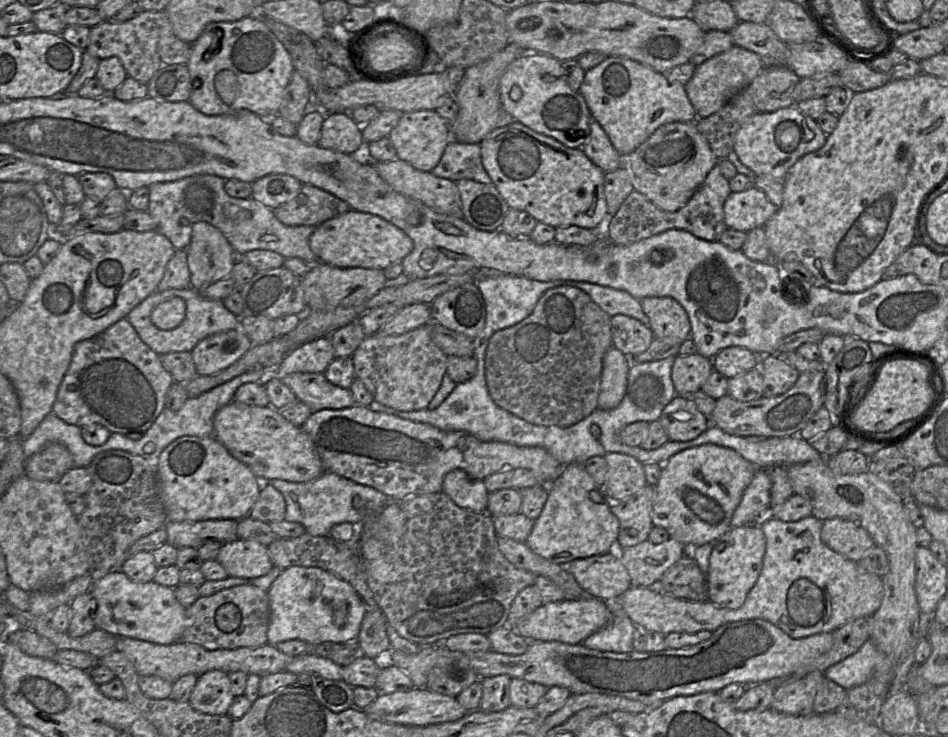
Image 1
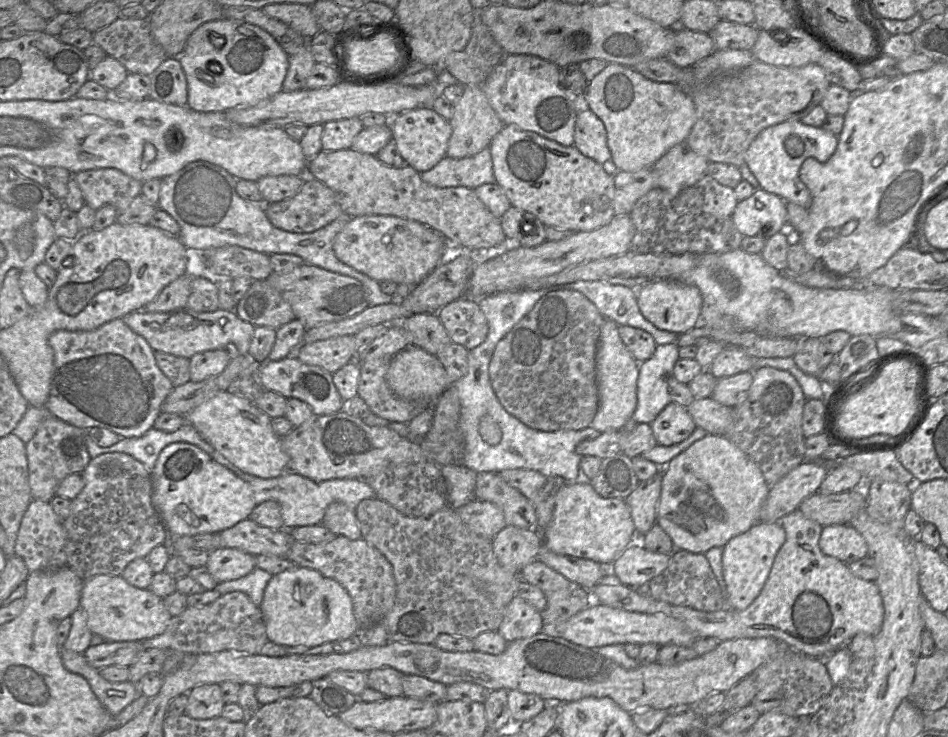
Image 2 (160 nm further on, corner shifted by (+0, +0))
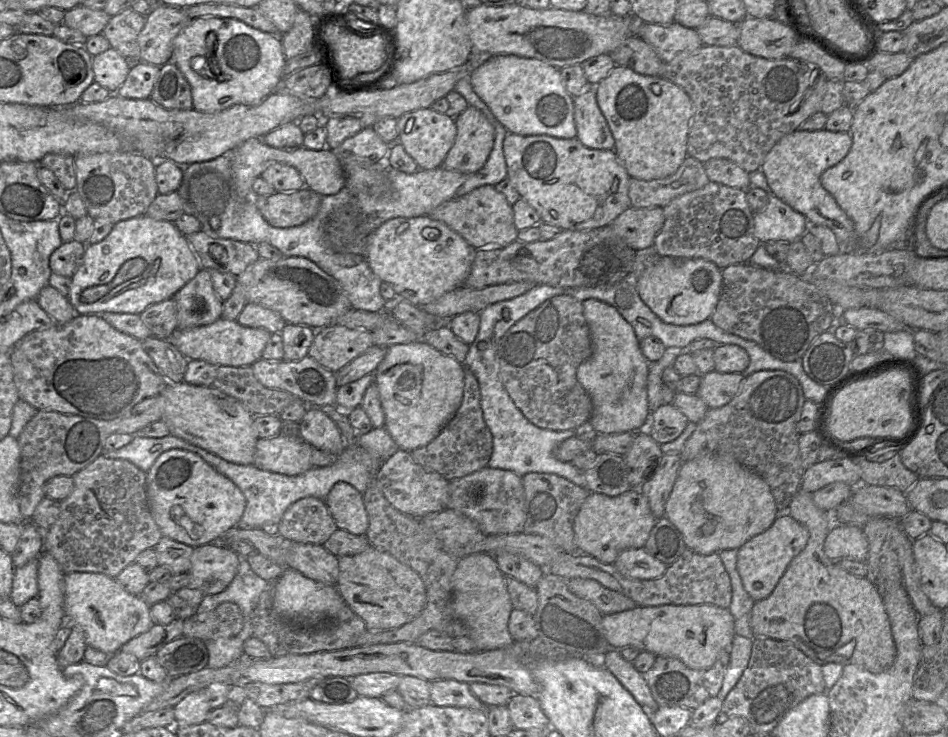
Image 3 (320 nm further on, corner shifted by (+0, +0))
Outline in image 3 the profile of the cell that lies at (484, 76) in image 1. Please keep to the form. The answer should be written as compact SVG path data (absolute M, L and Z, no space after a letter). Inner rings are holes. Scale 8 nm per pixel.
M470 105L454 118L457 134L442 167L462 173L477 172L492 151L494 127L480 110Z

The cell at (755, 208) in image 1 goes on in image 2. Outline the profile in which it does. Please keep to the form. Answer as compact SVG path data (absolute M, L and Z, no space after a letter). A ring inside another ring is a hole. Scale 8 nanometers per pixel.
M758 188L749 198L737 202L732 219L743 236L767 239L778 232L786 231L786 201Z

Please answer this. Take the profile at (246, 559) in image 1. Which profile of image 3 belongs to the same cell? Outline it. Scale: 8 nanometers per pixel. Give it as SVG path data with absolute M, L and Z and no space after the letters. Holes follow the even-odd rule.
M217 543L194 548L191 556L191 588L195 588L203 593L204 596L218 594L224 591L236 576L239 568L240 556L227 547Z

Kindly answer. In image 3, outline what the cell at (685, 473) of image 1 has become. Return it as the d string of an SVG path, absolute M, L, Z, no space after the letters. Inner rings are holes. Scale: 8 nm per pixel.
M706 454L682 462L664 511L664 516L682 534L686 547L703 555L740 548L748 540L767 530L779 514L765 480L733 457L719 454Z

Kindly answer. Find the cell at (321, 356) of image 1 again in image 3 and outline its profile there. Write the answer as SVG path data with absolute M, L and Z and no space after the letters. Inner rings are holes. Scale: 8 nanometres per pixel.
M328 325L316 330L308 356L336 373L373 346L369 331Z

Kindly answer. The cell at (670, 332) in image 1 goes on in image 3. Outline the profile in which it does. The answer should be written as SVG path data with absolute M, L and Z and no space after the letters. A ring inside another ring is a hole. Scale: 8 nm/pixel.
M655 255L638 277L636 289L642 301L663 322L687 326L710 319L719 299L721 283L721 269L711 261Z

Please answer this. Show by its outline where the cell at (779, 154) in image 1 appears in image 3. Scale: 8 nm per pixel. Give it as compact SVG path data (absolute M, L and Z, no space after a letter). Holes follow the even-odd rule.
M795 130L783 136L768 152L761 167L771 192L805 216L810 224L830 228L840 247L840 253L857 251L857 236L853 221L840 208L834 197L822 186L821 174L839 163L852 146L850 132Z

